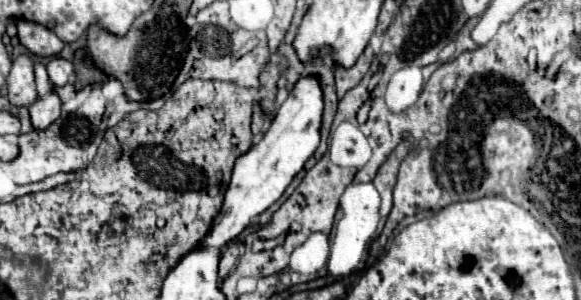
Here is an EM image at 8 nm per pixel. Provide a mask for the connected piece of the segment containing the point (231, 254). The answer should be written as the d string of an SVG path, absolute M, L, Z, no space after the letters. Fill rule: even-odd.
M231 242L231 244L223 250L221 260L219 260L219 278L221 278L221 280L235 268L239 254L241 254L241 250L239 250L239 246L237 246L235 242Z

